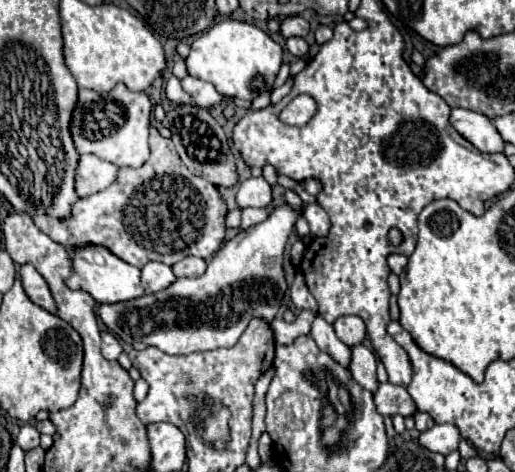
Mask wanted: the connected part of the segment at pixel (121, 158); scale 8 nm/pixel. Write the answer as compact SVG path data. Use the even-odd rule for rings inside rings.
M124 84L114 86L106 94L94 90L78 90L78 104L72 112L70 134L76 142L78 154L96 154L98 158L116 166L140 168L148 160L148 128L152 104L144 92L132 92Z

